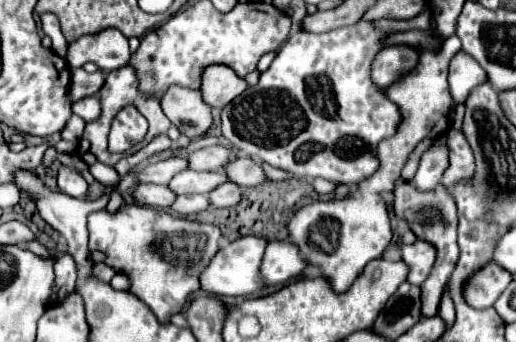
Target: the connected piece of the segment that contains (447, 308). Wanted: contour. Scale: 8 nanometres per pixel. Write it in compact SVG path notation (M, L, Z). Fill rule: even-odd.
M448 285L444 287L444 295L442 295L442 301L440 301L440 309L438 309L438 313L444 315L446 323L454 323L454 303L452 303L450 287L448 287Z

